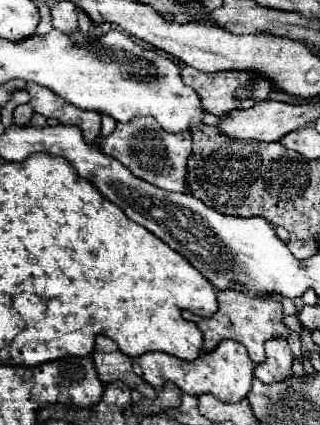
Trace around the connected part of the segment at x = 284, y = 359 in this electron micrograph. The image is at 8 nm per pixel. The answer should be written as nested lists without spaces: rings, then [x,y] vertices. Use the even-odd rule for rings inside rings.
[[[286,339],[266,341],[266,361],[256,367],[254,375],[264,383],[274,383],[292,375],[292,351]]]

